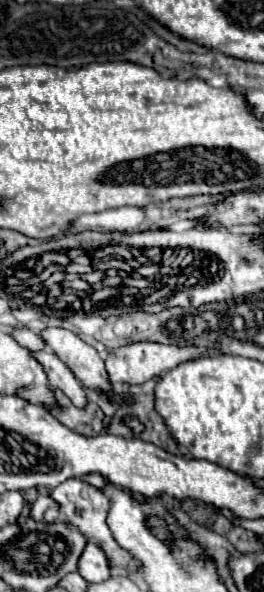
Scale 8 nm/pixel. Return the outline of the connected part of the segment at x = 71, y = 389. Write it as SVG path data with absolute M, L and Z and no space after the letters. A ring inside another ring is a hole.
M42 350L40 354L32 352L32 356L44 366L50 386L62 390L76 408L86 408L88 404L88 392L86 388L76 380L76 376L72 374L72 370L50 350Z

